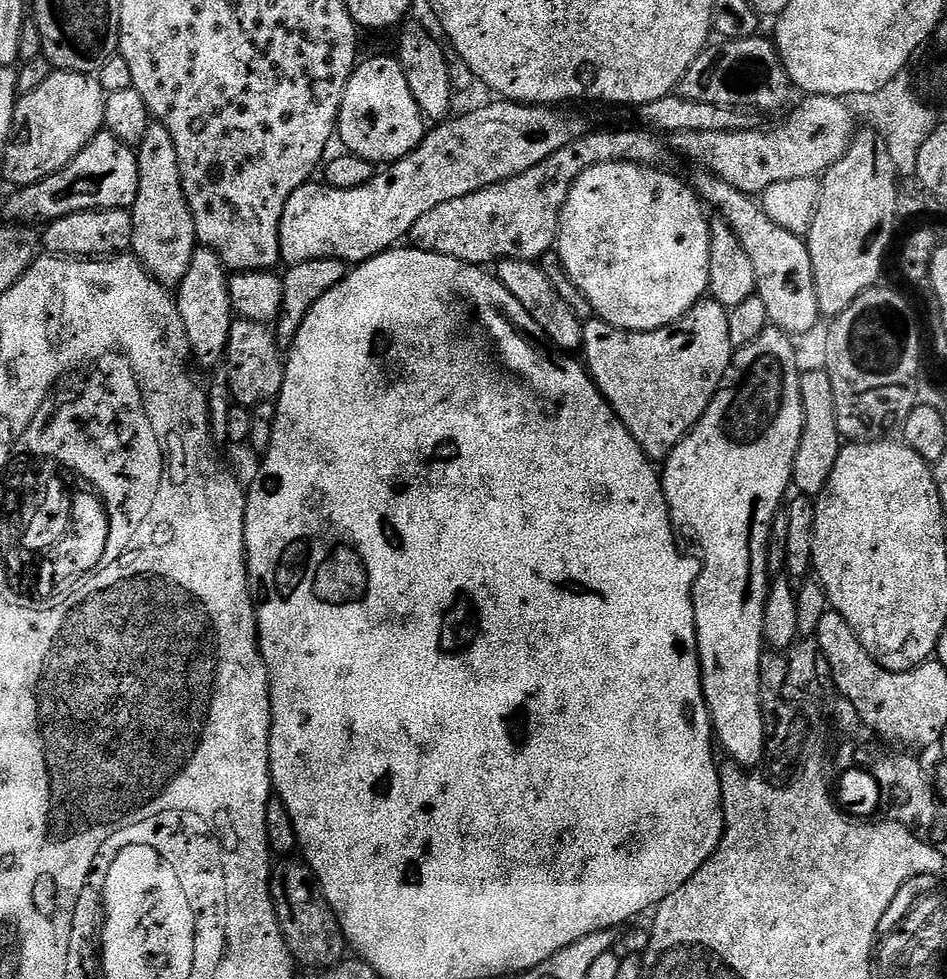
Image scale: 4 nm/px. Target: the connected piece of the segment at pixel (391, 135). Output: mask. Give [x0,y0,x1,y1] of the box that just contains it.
[338,56,426,166]

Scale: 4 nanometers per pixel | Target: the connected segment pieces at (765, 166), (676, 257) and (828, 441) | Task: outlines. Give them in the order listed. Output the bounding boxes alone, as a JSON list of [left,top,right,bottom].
[[675,95,852,194],[554,160,712,332],[792,366,842,498]]

